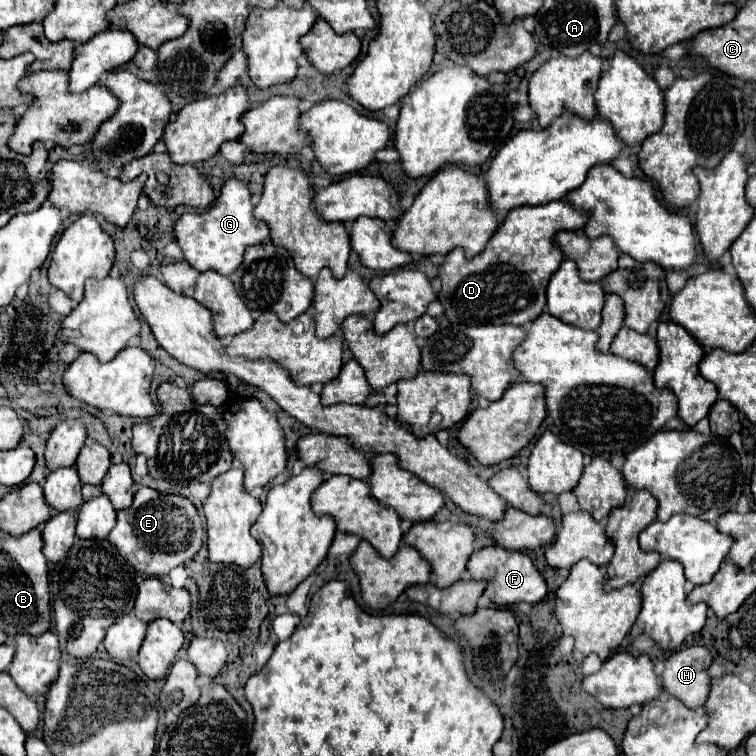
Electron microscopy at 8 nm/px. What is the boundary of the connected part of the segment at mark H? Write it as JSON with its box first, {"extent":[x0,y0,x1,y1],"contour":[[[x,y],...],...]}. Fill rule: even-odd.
{"extent":[661,646,713,708],"contour":[[[689,646],[673,652],[661,674],[663,690],[677,696],[689,708],[703,706],[711,690],[707,674],[711,662],[713,656],[705,646]]]}

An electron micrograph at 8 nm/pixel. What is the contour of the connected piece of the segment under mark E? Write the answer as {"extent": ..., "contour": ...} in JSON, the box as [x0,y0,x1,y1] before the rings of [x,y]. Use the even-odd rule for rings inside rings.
{"extent":[109,488,203,578],"contour":[[[139,488],[129,508],[117,512],[117,526],[109,534],[109,542],[117,546],[119,554],[137,570],[149,576],[163,578],[175,566],[185,564],[187,552],[199,552],[203,544],[203,522],[191,500],[175,494],[161,494],[153,488]],[[179,548],[187,548],[179,550]]]}

